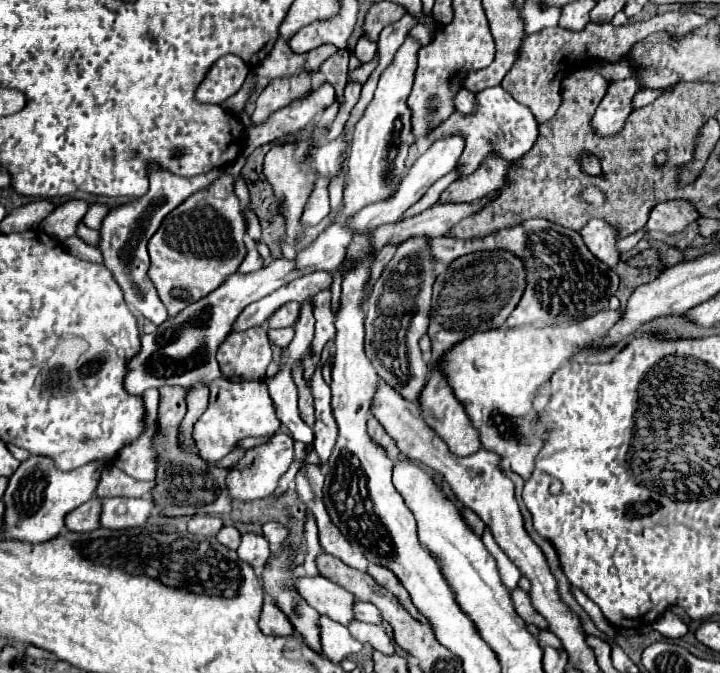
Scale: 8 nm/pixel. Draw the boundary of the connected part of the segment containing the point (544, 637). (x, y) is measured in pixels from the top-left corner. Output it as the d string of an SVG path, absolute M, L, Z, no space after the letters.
M540 630L540 633L538 635L538 641L539 641L539 645L542 648L551 646L556 649L561 649L561 650L563 649L561 641L558 639L558 637L556 635L554 635L550 631Z

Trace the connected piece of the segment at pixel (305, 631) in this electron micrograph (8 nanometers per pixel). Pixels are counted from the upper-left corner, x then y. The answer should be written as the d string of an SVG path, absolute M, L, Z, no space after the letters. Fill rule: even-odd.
M297 591L281 593L281 597L277 597L277 607L281 607L281 611L289 617L293 629L305 639L305 643L313 651L321 653L321 641L317 631L317 619L321 615L317 615L317 611L313 611L313 607L309 607L309 603L305 603L305 599L297 595Z

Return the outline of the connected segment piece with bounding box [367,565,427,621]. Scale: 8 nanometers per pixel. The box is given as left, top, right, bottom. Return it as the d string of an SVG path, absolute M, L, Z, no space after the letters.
M369 565L367 571L373 575L373 579L375 579L377 583L381 583L385 589L389 589L415 619L427 621L427 619L421 615L421 611L417 611L417 607L413 607L413 603L411 603L411 599L409 599L409 593L405 591L405 587L403 587L401 581L397 579L397 575L393 575L387 567L377 567L377 565Z

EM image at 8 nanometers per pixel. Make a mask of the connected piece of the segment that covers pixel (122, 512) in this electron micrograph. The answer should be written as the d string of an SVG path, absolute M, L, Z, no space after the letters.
M111 497L111 499L101 499L101 503L103 503L101 525L107 529L141 527L153 509L151 499Z

